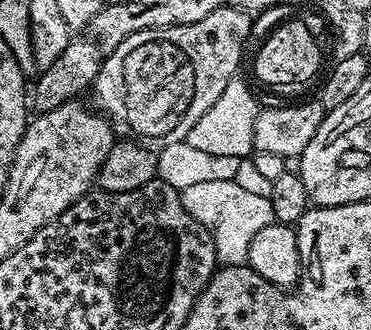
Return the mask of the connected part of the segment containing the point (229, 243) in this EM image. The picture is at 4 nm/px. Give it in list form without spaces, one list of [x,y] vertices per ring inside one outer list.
[[[214,180],[196,183],[180,191],[182,206],[209,230],[213,238],[215,259],[224,267],[244,265],[247,260],[249,244],[262,227],[274,223],[270,198],[254,195],[246,191],[235,180]]]

